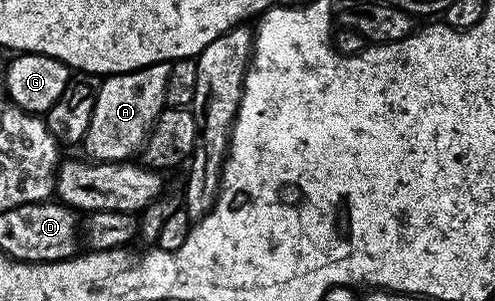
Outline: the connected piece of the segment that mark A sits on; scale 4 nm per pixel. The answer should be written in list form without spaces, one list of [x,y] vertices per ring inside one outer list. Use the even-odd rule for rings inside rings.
[[[172,63],[146,65],[137,71],[109,75],[101,82],[98,97],[94,101],[94,117],[90,117],[90,129],[82,140],[83,154],[97,163],[122,163],[133,158],[141,150],[148,134],[166,110],[167,81]]]

